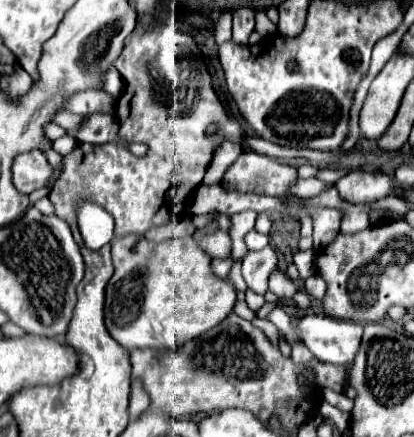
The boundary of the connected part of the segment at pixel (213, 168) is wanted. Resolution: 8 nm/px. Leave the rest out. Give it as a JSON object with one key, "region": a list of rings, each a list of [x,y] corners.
{"region":[[[222,141],[222,143],[216,147],[214,159],[212,159],[212,164],[205,173],[202,183],[219,183],[225,171],[238,159],[238,155],[240,155],[242,151],[244,151],[244,149],[242,149],[242,143]]]}

